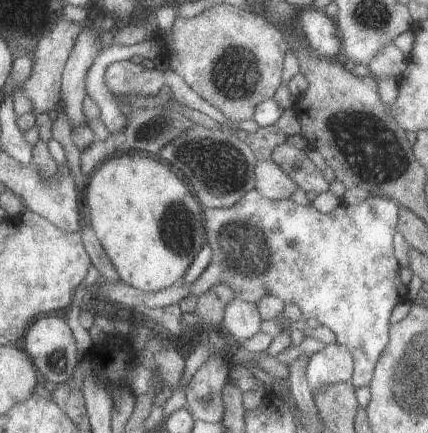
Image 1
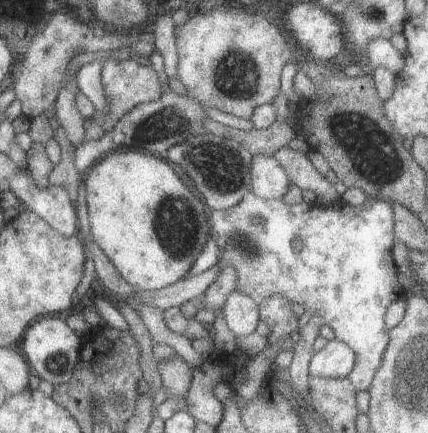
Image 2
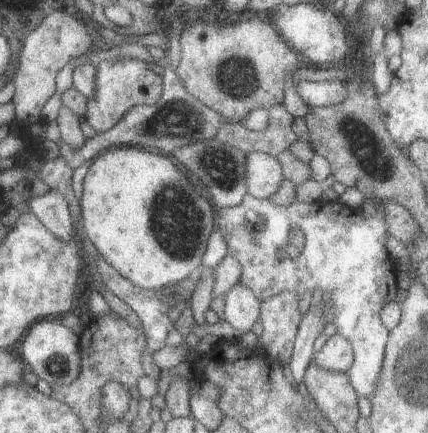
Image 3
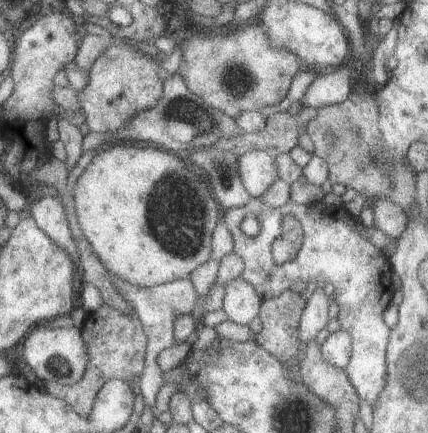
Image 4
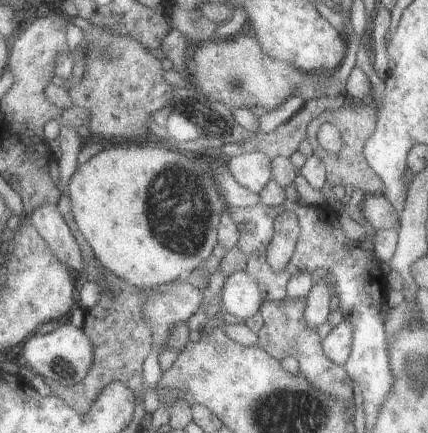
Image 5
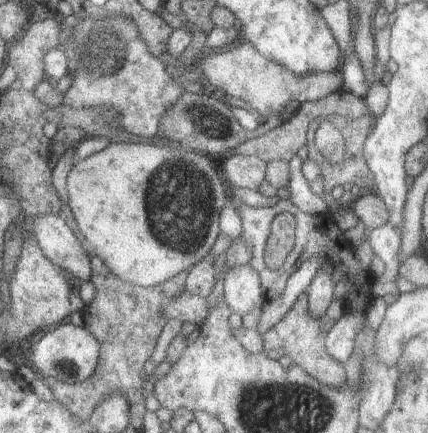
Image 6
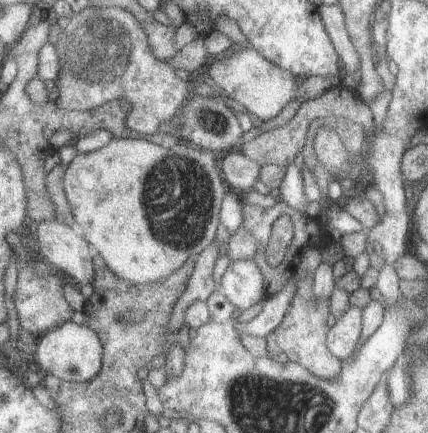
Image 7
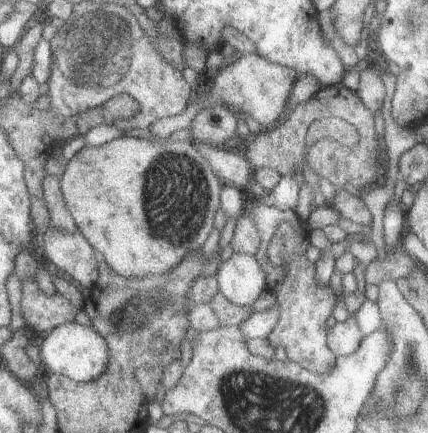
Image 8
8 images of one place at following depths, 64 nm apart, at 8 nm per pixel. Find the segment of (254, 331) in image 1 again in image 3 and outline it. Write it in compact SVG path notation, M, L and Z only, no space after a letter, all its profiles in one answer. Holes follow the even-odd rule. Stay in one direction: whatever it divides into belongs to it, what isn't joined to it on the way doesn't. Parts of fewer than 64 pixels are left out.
M237 284L227 294L225 300L227 300L225 320L243 334L251 332L253 324L257 320L261 320L261 314L263 314L261 300L253 294L253 290L243 286L243 284Z

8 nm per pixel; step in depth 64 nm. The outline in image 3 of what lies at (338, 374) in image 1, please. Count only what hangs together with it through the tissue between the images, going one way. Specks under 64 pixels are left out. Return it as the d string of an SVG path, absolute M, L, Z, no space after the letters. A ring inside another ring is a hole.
M335 334L329 338L325 348L315 354L315 364L329 372L347 374L349 366L353 364L353 348L343 336Z

